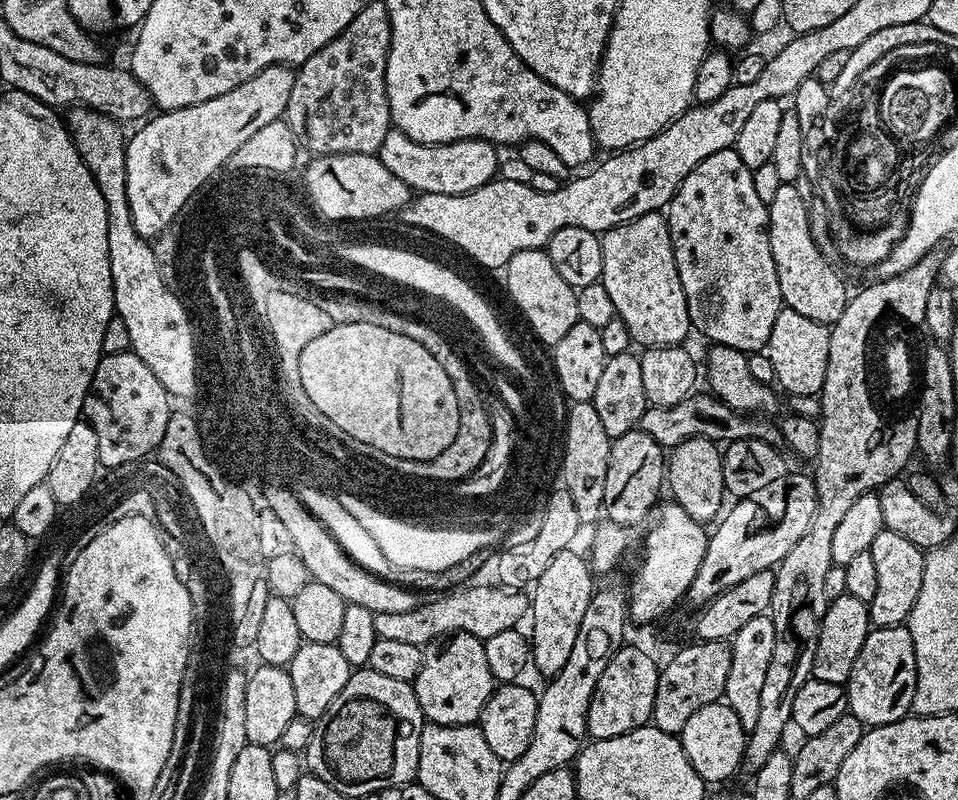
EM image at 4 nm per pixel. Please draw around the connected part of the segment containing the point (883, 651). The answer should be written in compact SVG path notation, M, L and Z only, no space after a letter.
M904 624L873 627L858 658L850 670L846 685L848 712L868 728L877 728L890 722L905 719L912 712L916 693L916 655L914 638Z

